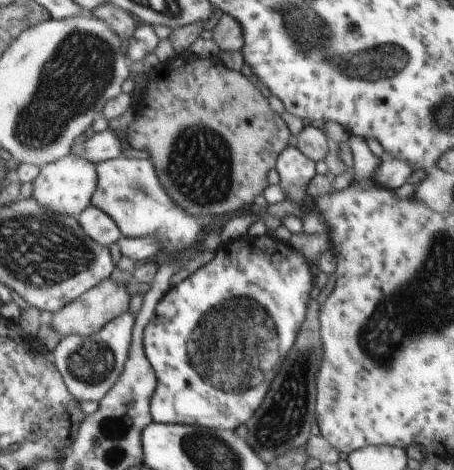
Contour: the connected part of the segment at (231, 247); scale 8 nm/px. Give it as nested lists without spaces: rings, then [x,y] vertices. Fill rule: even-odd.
[[[247,233],[237,239],[221,242],[211,261],[197,269],[181,283],[172,286],[165,293],[156,305],[154,318],[144,327],[142,344],[146,358],[156,375],[156,386],[149,400],[152,421],[160,424],[181,424],[207,429],[243,427],[243,423],[247,423],[247,420],[257,411],[257,408],[265,399],[267,391],[270,390],[272,379],[277,375],[284,357],[294,346],[297,339],[296,335],[299,333],[303,319],[305,319],[305,309],[307,309],[307,303],[309,303],[309,292],[314,285],[314,277],[315,270],[300,252],[292,248],[288,241],[280,242],[268,233],[262,236],[250,236]],[[215,375],[219,375],[221,383],[215,383]]]

